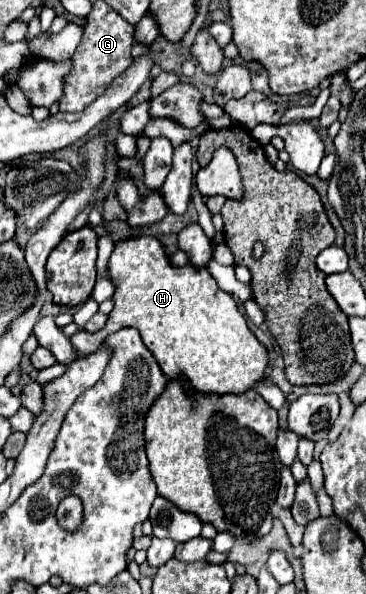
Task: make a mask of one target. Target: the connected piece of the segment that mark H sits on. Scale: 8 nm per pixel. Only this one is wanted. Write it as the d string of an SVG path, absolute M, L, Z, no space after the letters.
M135 237L127 239L115 245L113 255L109 259L109 271L111 281L115 285L115 307L109 313L109 321L103 331L89 333L81 329L77 335L71 337L75 349L79 349L79 357L93 353L99 349L105 341L105 335L111 335L123 327L135 327L139 329L143 343L147 349L155 355L161 371L169 379L187 379L187 389L195 393L237 393L241 395L245 389L253 389L259 381L269 379L267 367L269 367L269 355L267 349L259 343L259 339L253 335L253 331L247 325L247 319L243 313L239 313L235 299L219 289L217 281L205 267L173 267L169 263L169 257L155 237Z

